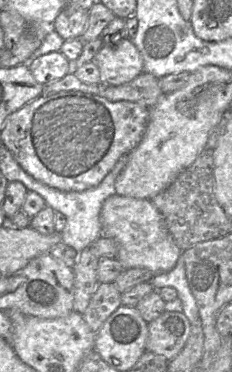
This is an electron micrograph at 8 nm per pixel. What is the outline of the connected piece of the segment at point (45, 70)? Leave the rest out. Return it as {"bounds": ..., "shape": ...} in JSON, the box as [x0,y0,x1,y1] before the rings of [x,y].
{"bounds":[28,51,73,85],"shape":[[[60,51],[30,59],[28,67],[35,80],[42,85],[63,78],[73,69],[72,63]]]}

